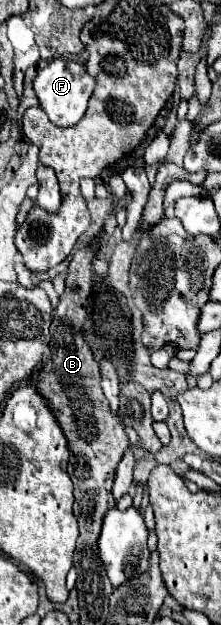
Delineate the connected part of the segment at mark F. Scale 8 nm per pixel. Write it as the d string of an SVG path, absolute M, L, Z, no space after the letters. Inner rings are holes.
M63 57L51 61L45 69L41 69L35 77L35 83L33 83L35 93L39 97L39 103L45 109L45 113L49 115L51 123L55 123L57 127L63 127L63 129L81 121L81 117L87 111L87 103L93 95L95 85L97 85L95 77L91 77L83 65L69 61L69 59L63 59Z

